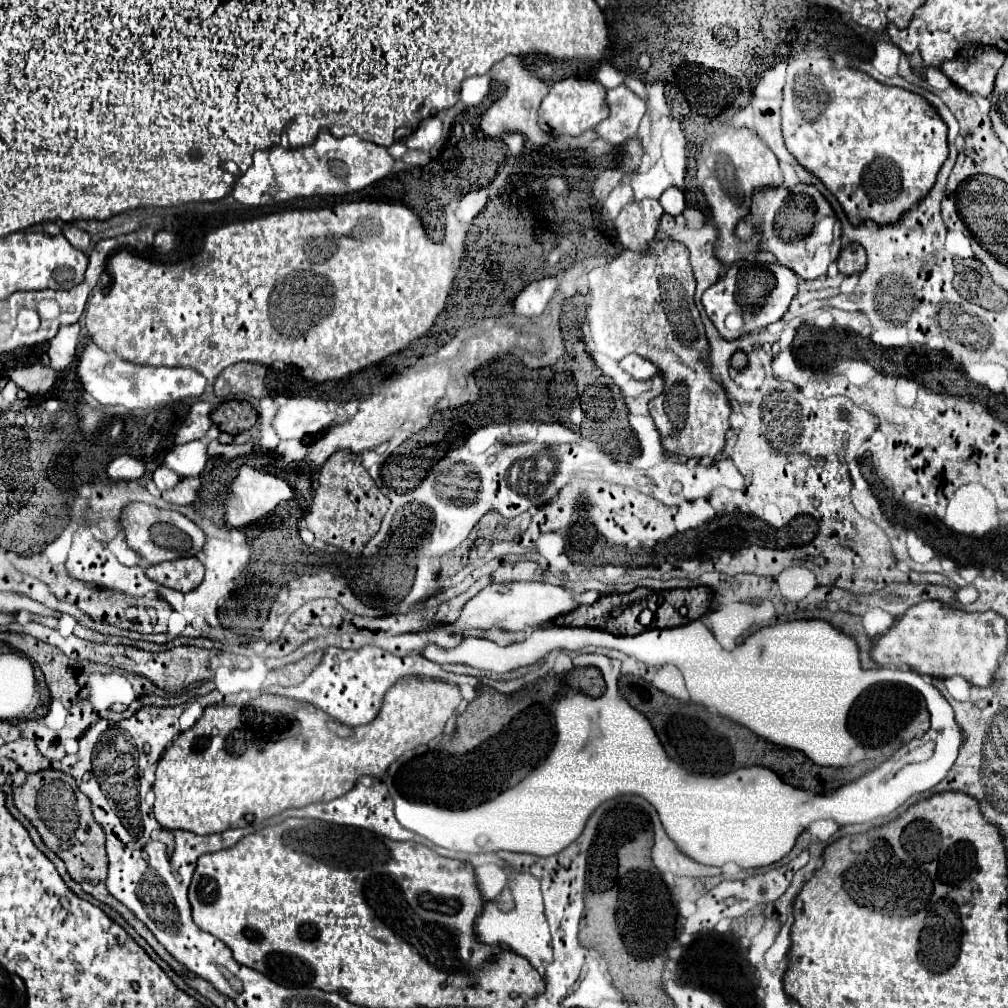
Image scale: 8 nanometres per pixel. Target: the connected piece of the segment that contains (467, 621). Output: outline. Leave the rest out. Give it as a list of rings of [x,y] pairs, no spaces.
[[[510,581],[510,583],[490,583],[486,589],[482,589],[476,597],[472,597],[464,609],[462,615],[450,625],[452,631],[462,631],[468,627],[482,627],[482,629],[508,629],[508,631],[520,631],[520,629],[538,629],[554,625],[554,621],[560,615],[566,615],[568,611],[574,611],[580,603],[576,601],[576,591],[552,585],[552,583],[524,583],[524,581]]]

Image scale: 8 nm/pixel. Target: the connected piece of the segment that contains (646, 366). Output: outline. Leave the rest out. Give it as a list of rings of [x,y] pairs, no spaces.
[[[636,353],[626,355],[626,357],[620,361],[620,367],[622,367],[624,371],[628,371],[628,373],[630,373],[634,379],[638,379],[638,381],[650,379],[650,377],[654,377],[654,375],[658,373],[656,365],[654,365],[650,359],[640,357],[640,355],[636,355]]]

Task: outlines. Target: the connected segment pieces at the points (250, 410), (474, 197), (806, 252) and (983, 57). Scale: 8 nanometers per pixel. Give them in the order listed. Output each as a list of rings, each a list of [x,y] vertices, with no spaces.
[[[224,401],[212,413],[212,421],[220,427],[220,431],[238,435],[238,433],[248,431],[256,425],[258,411],[248,401]]]
[[[480,189],[480,191],[472,191],[464,195],[456,209],[456,217],[462,223],[472,223],[472,219],[484,209],[486,201],[488,201],[488,189]]]
[[[798,183],[794,189],[786,189],[786,187],[764,187],[760,191],[756,191],[752,195],[752,207],[748,217],[744,217],[738,227],[736,227],[736,237],[738,239],[752,239],[752,237],[760,237],[758,249],[760,251],[768,251],[776,257],[776,261],[792,271],[796,271],[802,279],[818,279],[822,275],[826,275],[826,269],[832,261],[838,259],[840,255],[840,221],[836,221],[834,229],[832,229],[832,239],[824,241],[824,239],[810,239],[816,225],[826,219],[826,217],[834,217],[834,211],[830,207],[830,203],[826,201],[826,197],[812,185],[812,183]]]
[[[968,43],[964,51],[956,53],[956,59],[946,59],[940,71],[960,89],[990,97],[998,69],[1004,65],[1006,53],[996,47],[984,47]]]

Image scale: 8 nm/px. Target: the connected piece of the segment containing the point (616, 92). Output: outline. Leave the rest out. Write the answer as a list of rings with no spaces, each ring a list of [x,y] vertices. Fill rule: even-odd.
[[[618,85],[608,91],[606,103],[610,115],[596,125],[596,133],[600,139],[622,145],[626,139],[632,139],[638,131],[642,117],[646,115],[646,103],[634,95],[626,85]]]

